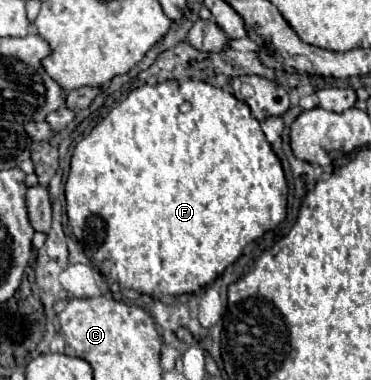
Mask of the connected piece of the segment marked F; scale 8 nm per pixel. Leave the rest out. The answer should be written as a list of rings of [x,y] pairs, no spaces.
[[[168,80],[156,86],[144,84],[132,90],[126,100],[114,106],[110,114],[76,144],[70,160],[70,174],[65,182],[68,220],[86,256],[94,262],[94,266],[104,274],[108,282],[118,282],[122,288],[132,288],[152,298],[158,298],[158,294],[180,296],[186,292],[198,292],[202,286],[214,282],[230,264],[238,260],[246,244],[258,240],[268,230],[274,230],[286,218],[286,198],[288,182],[282,164],[274,154],[272,146],[268,144],[258,120],[248,110],[248,104],[240,102],[238,98],[234,98],[234,94],[222,88],[216,88],[200,80]]]

